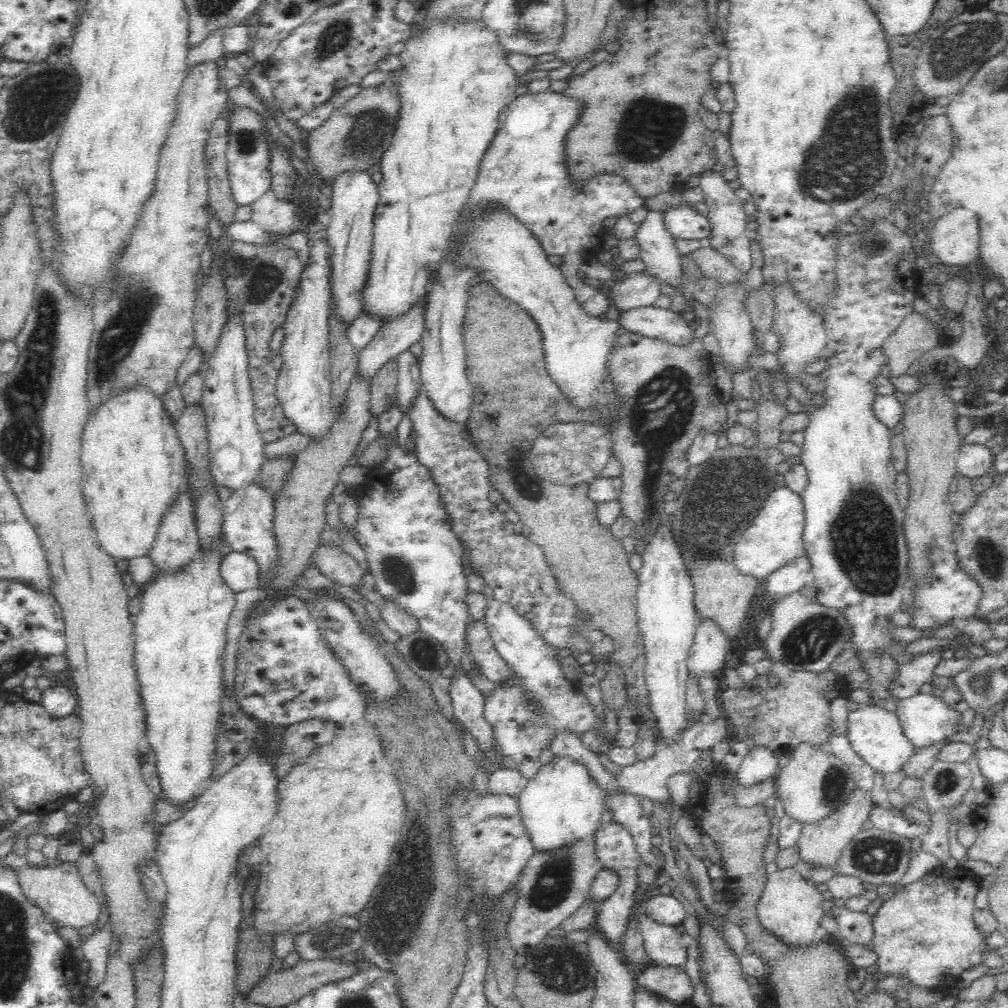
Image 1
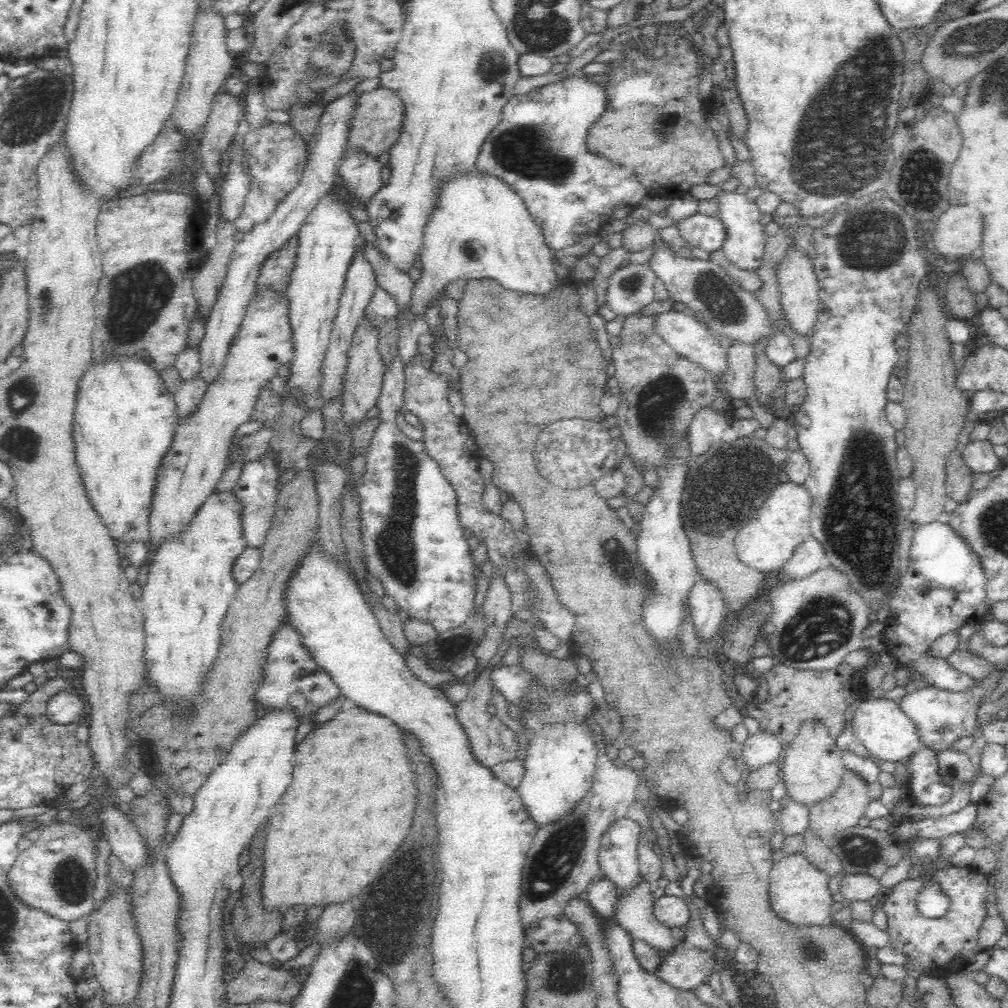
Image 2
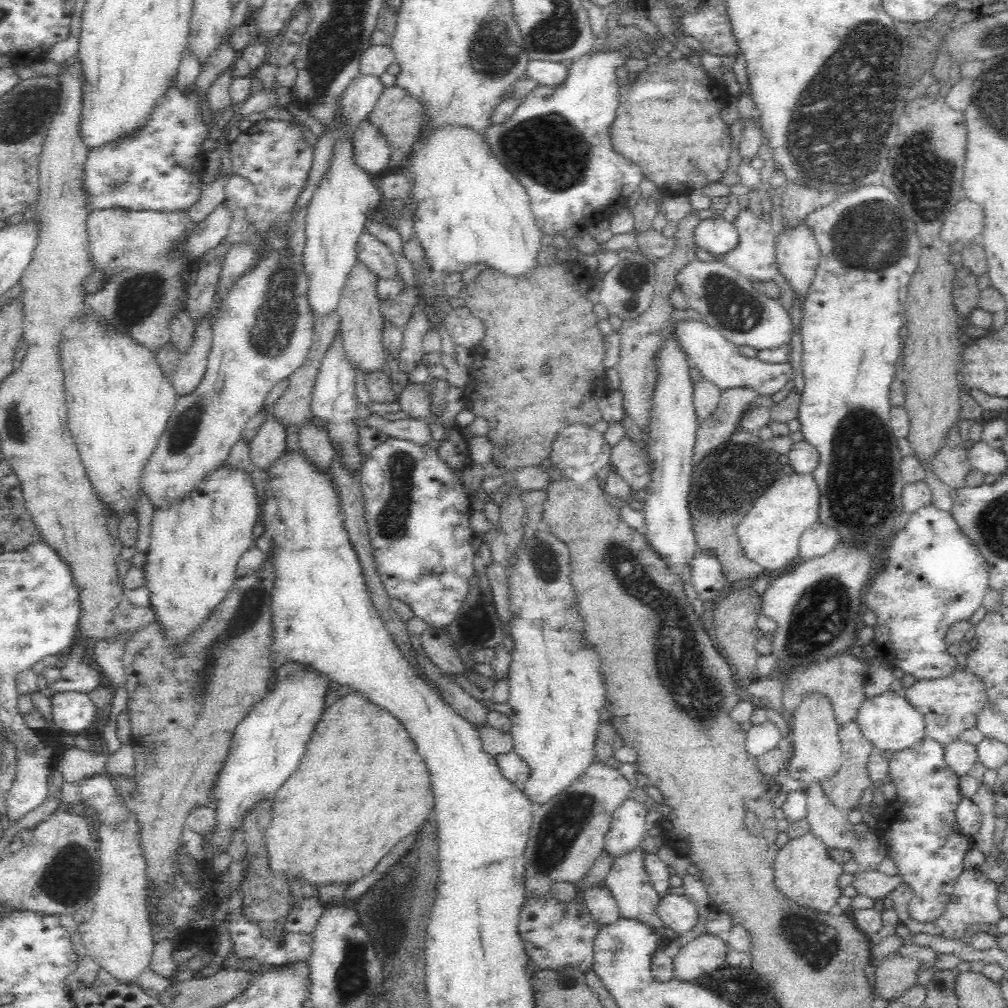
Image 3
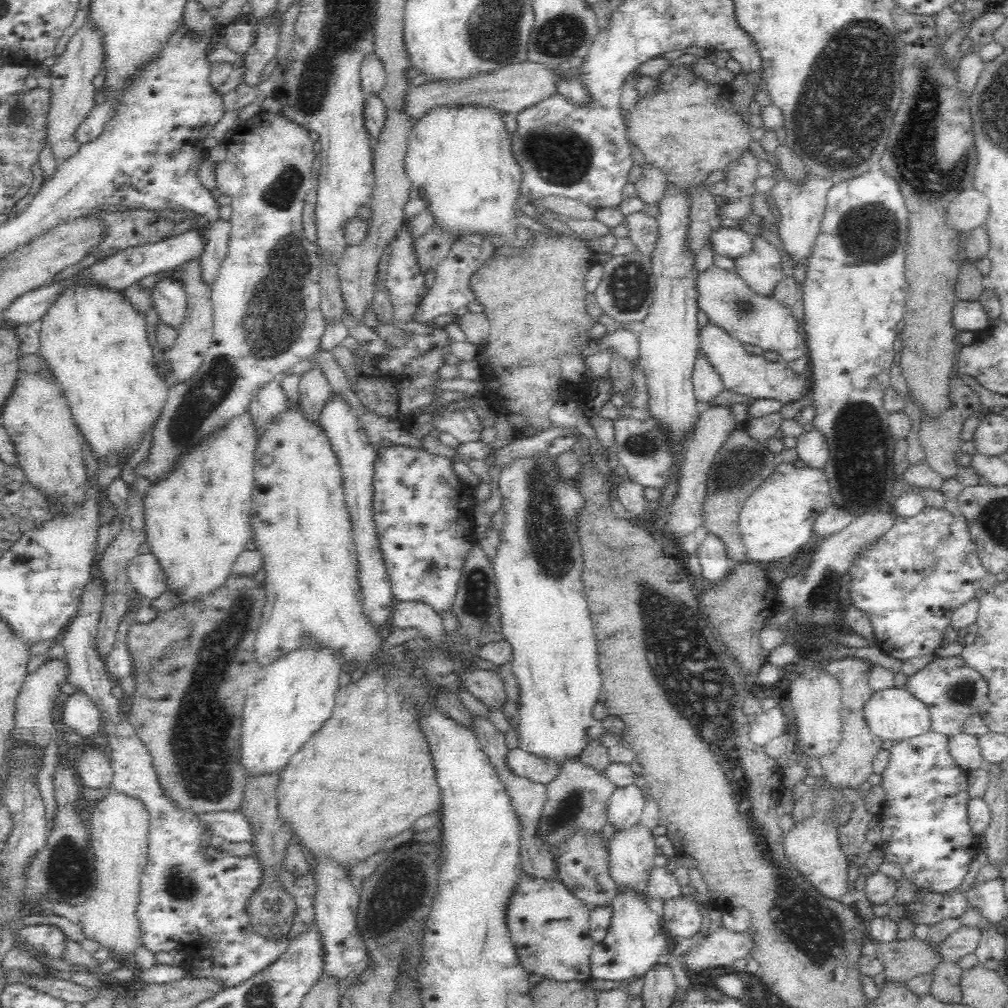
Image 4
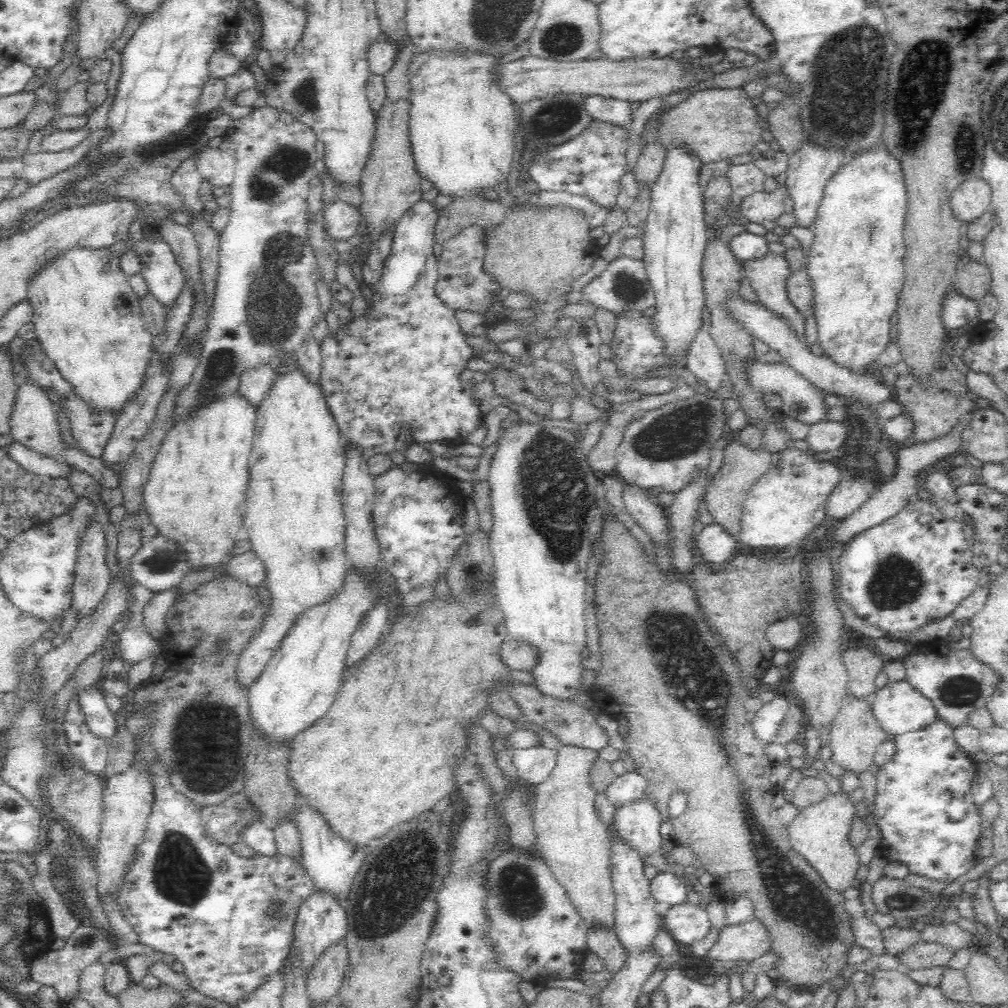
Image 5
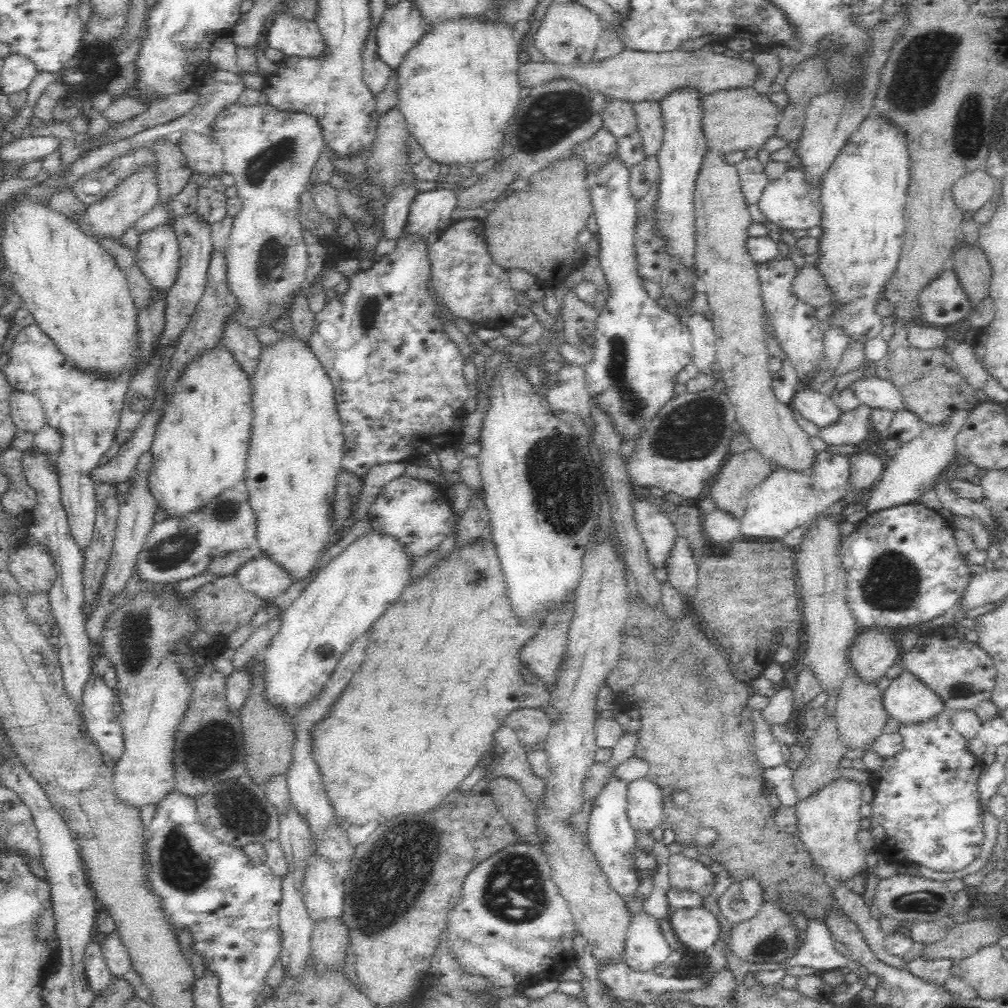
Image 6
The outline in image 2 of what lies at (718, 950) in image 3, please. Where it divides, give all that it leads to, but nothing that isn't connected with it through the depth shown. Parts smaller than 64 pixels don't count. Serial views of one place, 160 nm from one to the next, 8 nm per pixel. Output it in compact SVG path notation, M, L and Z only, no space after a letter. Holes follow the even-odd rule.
M683 944L664 955L664 963L656 975L680 990L695 989L714 972L716 956L712 950Z

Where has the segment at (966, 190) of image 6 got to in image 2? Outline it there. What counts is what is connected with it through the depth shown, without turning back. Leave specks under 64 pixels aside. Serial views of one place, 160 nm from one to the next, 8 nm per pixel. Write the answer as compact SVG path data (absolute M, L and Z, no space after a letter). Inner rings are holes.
M950 206L932 232L933 244L944 257L960 258L979 252L984 218L976 208Z

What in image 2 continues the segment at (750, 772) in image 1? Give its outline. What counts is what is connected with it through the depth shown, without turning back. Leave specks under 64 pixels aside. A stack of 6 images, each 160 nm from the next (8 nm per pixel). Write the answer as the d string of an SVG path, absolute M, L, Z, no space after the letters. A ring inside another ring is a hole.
M758 729L755 734L743 743L742 758L750 770L761 767L763 764L782 759L784 744L780 738L768 729Z

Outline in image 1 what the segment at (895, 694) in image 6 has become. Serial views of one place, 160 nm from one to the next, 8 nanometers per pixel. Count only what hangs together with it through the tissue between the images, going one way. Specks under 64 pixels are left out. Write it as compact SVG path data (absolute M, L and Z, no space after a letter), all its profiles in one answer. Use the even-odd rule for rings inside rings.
M862 705L857 710L847 714L846 735L852 748L858 755L862 755L875 772L883 775L887 772L896 772L913 755L915 746L904 733L902 723L894 709L880 705Z

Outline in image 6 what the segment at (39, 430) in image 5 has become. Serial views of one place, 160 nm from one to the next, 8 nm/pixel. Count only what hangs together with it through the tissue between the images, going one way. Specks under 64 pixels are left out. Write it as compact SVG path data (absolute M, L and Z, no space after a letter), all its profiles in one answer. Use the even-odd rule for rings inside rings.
M13 391L10 396L11 418L18 430L35 432L46 423L42 402L34 394Z

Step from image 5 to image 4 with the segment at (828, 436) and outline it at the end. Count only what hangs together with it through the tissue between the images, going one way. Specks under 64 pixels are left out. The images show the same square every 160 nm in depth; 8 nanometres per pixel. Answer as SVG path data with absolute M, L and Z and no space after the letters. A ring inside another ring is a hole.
M814 427L810 432L804 431L796 438L795 450L798 458L809 467L823 468L830 456L826 435Z

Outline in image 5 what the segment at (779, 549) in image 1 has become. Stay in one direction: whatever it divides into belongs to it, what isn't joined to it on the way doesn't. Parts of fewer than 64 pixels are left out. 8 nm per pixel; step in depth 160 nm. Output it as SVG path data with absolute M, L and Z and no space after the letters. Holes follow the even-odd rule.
M798 448L784 450L780 459L774 462L770 470L766 472L756 485L750 490L743 504L741 529L738 534L738 543L742 547L758 548L786 548L794 542L800 542L804 537L812 538L810 532L827 523L826 500L840 483L840 472L842 468L834 464L834 460L818 460L813 455L806 454Z

